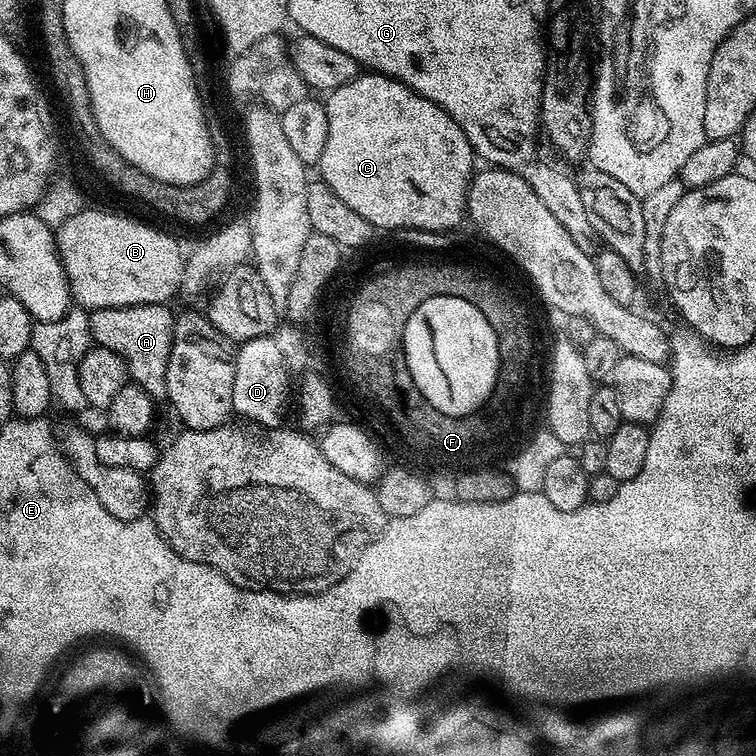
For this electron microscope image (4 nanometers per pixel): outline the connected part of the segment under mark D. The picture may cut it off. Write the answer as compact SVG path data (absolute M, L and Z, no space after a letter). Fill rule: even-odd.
M271 335L245 340L239 345L240 353L234 356L234 398L232 411L241 421L259 424L261 428L279 428L285 423L284 407L288 404L288 360L284 348Z

